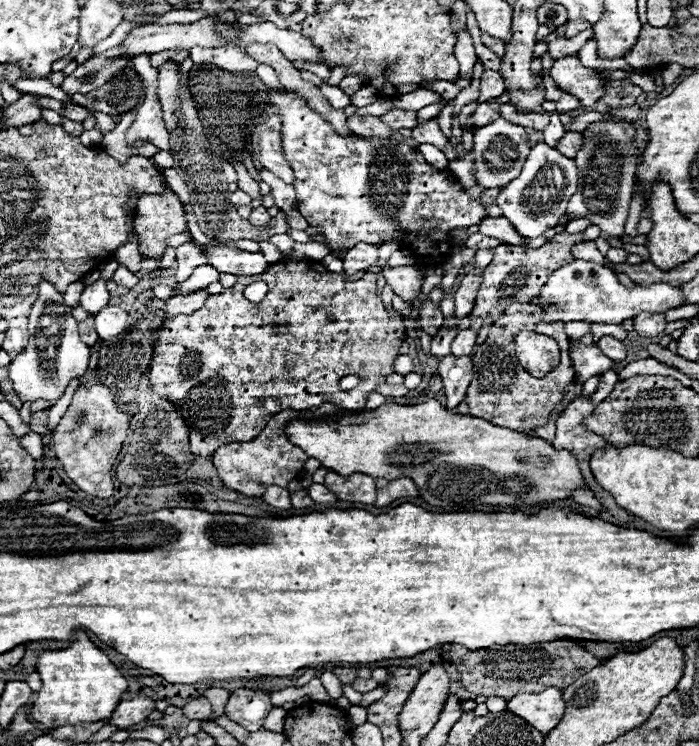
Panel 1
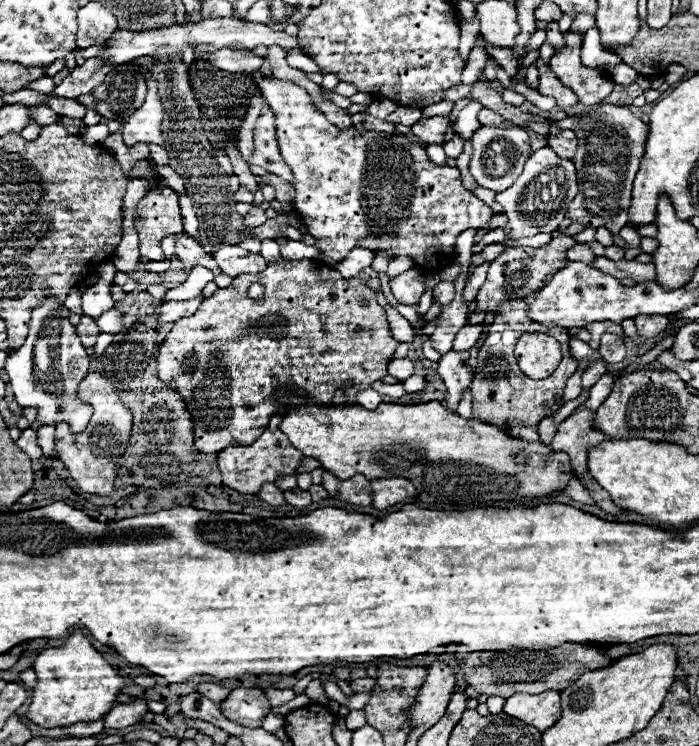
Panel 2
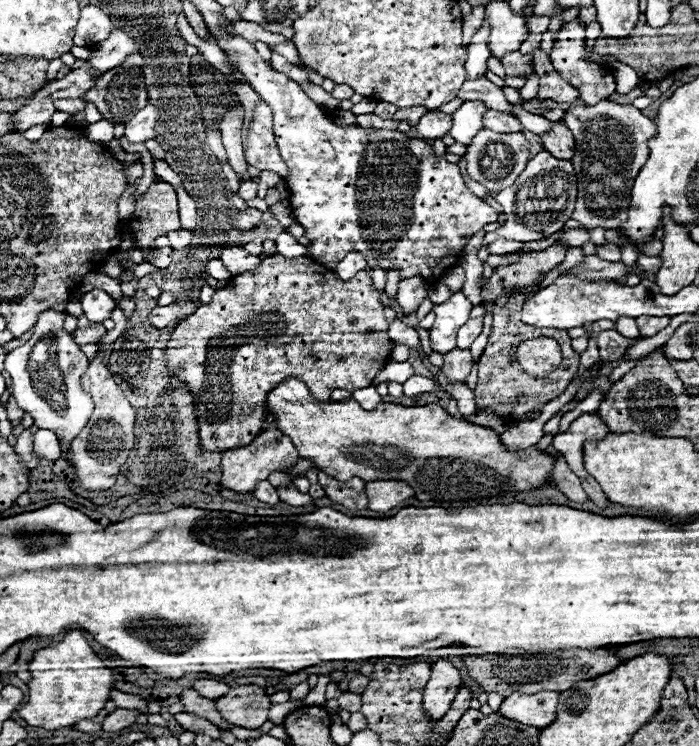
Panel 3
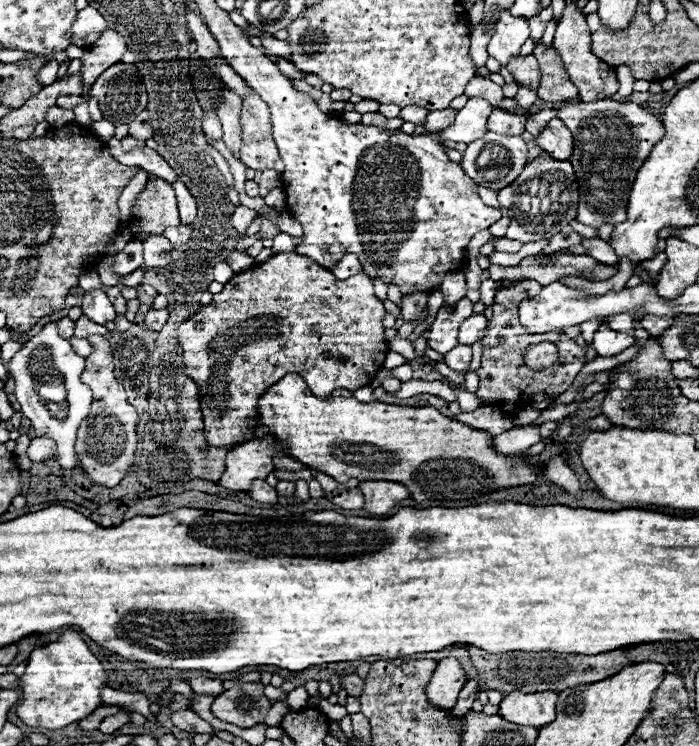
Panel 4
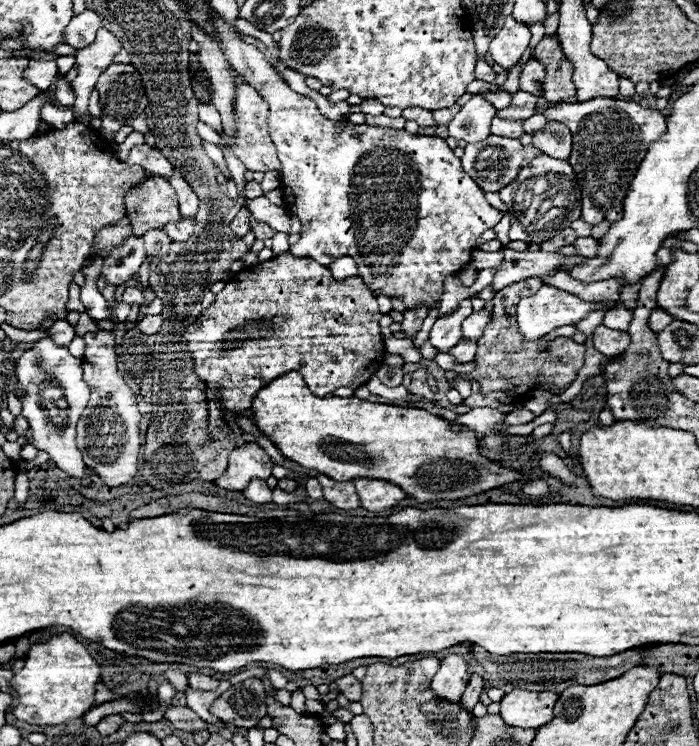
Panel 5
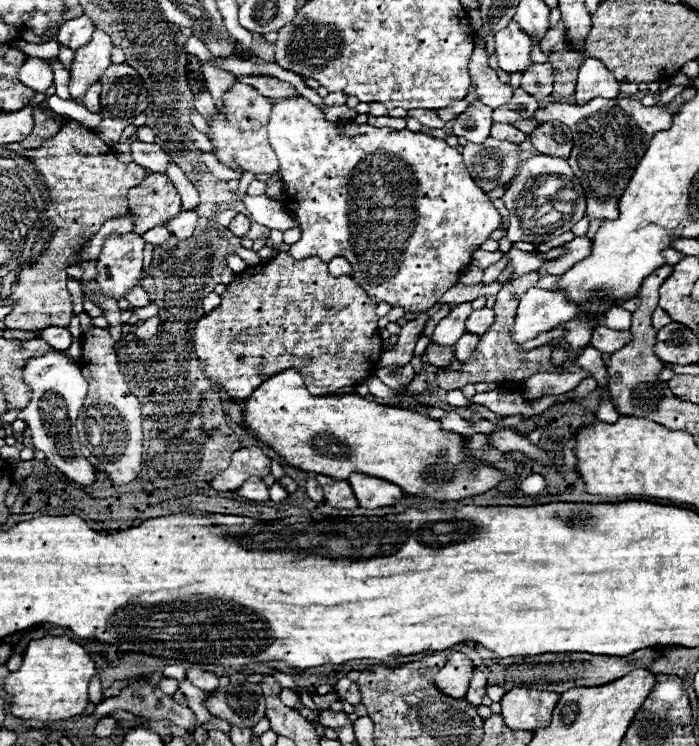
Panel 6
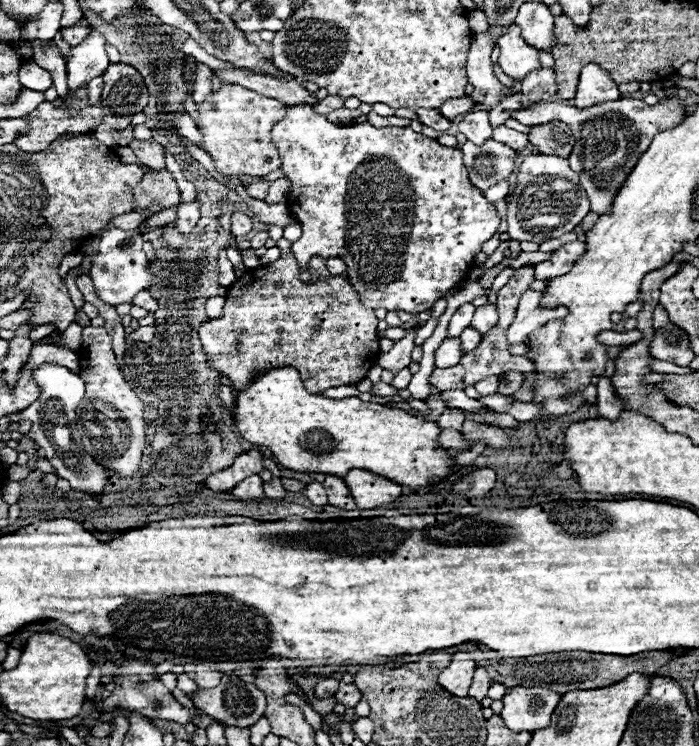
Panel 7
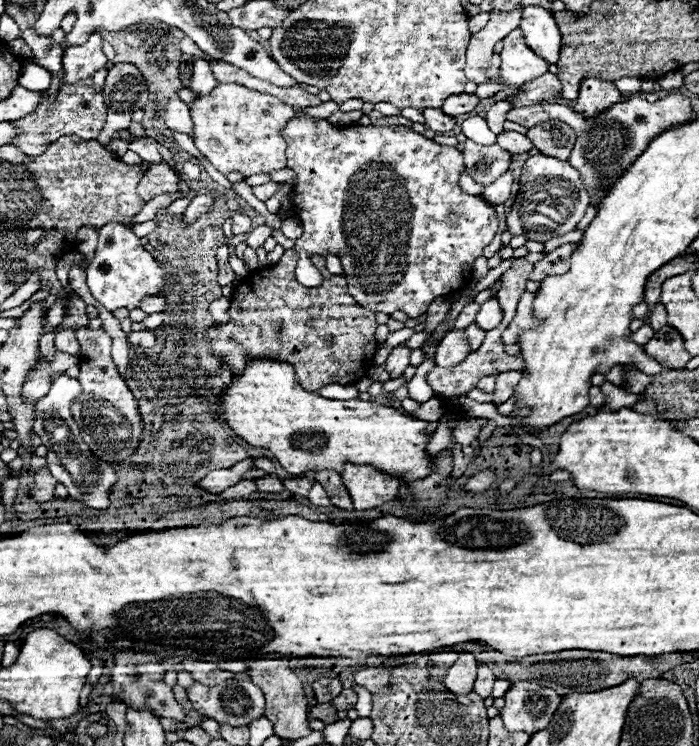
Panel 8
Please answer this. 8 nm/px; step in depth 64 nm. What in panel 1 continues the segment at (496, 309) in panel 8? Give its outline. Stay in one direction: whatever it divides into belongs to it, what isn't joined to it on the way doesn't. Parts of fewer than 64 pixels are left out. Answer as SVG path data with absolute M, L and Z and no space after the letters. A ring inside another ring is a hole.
M462 330L452 340L452 356L470 356L474 344L476 344L476 332L474 330Z

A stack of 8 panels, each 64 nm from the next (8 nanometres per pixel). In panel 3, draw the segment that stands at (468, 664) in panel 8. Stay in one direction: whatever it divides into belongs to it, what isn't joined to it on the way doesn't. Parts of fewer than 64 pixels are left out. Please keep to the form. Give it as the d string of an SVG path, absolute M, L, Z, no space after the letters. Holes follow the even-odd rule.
M438 660L432 664L432 674L424 688L422 698L422 708L432 722L442 718L442 714L446 714L450 702L454 700L454 694L460 688L460 682L462 680L458 668L454 668L448 660Z

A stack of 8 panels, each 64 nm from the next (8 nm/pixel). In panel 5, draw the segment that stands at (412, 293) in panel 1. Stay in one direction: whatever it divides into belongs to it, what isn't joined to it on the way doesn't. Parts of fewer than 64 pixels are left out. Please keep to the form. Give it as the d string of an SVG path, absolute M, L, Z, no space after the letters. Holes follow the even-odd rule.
M426 306L404 310L404 320L402 320L404 334L406 336L414 336L420 330L420 326L422 326L422 322L424 322L426 316L428 316L428 308Z

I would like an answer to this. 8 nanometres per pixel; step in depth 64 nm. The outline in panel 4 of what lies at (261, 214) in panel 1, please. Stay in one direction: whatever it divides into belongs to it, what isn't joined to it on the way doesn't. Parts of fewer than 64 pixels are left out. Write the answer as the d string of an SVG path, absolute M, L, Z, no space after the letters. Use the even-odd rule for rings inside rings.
M238 206L236 212L234 212L234 216L232 216L232 226L234 226L240 234L246 234L248 226L252 224L252 220L254 220L256 216L258 216L256 210L250 210L250 208L246 208L246 206Z

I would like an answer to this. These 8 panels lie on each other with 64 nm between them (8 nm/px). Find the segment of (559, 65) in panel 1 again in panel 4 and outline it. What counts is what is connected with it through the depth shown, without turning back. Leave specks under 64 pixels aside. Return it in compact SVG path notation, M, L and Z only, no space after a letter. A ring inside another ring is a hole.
M566 2L566 10L564 10L562 20L558 22L558 28L556 28L556 36L554 36L554 44L552 46L558 52L558 56L562 60L562 66L566 68L568 78L580 90L578 98L582 102L604 100L604 98L610 98L612 94L618 92L616 72L606 62L598 60L590 52L590 32L588 32L588 26L586 26L586 18L584 18L582 10L574 2Z

